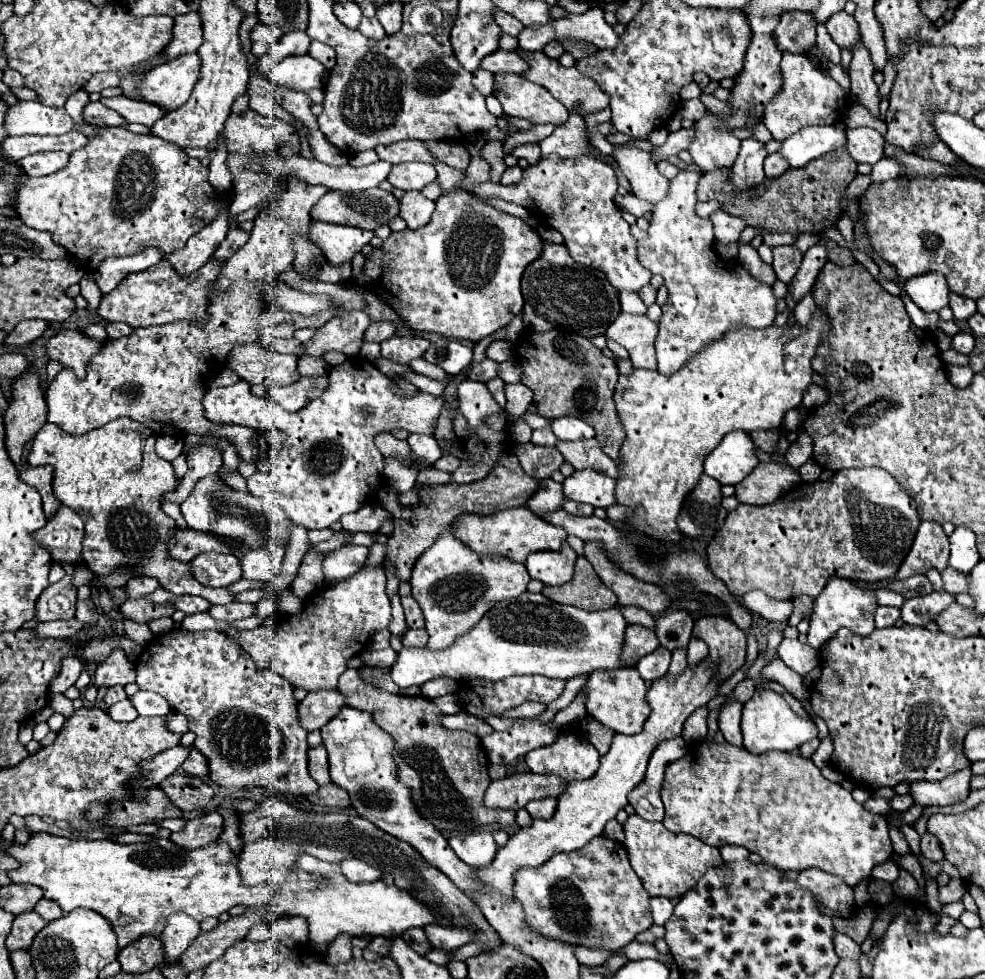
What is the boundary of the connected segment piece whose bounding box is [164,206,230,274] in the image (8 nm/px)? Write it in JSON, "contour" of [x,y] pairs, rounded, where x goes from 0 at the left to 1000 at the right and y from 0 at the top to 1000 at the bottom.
{"contour":[[[225,212],[214,229],[200,239],[194,241],[187,253],[181,253],[177,259],[169,259],[166,264],[177,270],[183,280],[197,278],[201,272],[206,272],[217,259],[231,236],[234,212]]]}

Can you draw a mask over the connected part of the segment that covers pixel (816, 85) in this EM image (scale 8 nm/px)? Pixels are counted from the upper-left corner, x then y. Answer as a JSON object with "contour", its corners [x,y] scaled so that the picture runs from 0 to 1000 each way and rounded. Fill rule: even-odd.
{"contour":[[[798,53],[792,69],[796,80],[794,94],[778,108],[774,121],[788,145],[798,143],[816,129],[841,129],[857,118],[857,110],[861,108],[861,102],[857,102],[859,94],[843,78],[837,78],[832,72],[828,72],[818,55]]]}

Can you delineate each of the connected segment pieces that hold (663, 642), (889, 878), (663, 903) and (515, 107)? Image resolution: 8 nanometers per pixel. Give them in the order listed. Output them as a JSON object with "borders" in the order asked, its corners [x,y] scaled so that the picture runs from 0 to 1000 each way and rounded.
{"borders":[[[[696,623],[678,625],[676,629],[666,633],[666,650],[670,654],[670,660],[684,666],[688,662],[696,662],[698,654],[703,650],[705,629]]],[[[903,877],[897,880],[897,883],[889,885],[885,890],[884,896],[887,898],[897,899],[898,901],[906,903],[911,899],[912,894],[913,886]]],[[[660,917],[660,927],[662,927],[662,936],[666,944],[676,944],[676,940],[680,940],[680,936],[684,934],[684,923],[678,917]]],[[[506,74],[502,76],[502,98],[508,102],[514,118],[534,121],[542,127],[573,127],[577,110],[558,98],[558,94],[532,78]]]]}

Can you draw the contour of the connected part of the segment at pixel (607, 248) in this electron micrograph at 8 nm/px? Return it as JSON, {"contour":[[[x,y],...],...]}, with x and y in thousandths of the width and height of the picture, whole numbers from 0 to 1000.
{"contour":[[[562,159],[550,161],[544,170],[536,170],[532,174],[532,182],[524,190],[499,186],[481,188],[481,198],[506,200],[552,223],[573,241],[573,249],[581,264],[587,270],[611,276],[627,298],[648,298],[660,288],[662,280],[646,266],[646,245],[640,239],[640,229],[636,229],[631,217],[627,219],[627,210],[623,208],[625,194],[627,186],[623,174],[617,168],[597,159],[585,159],[581,163],[569,163]]]}

